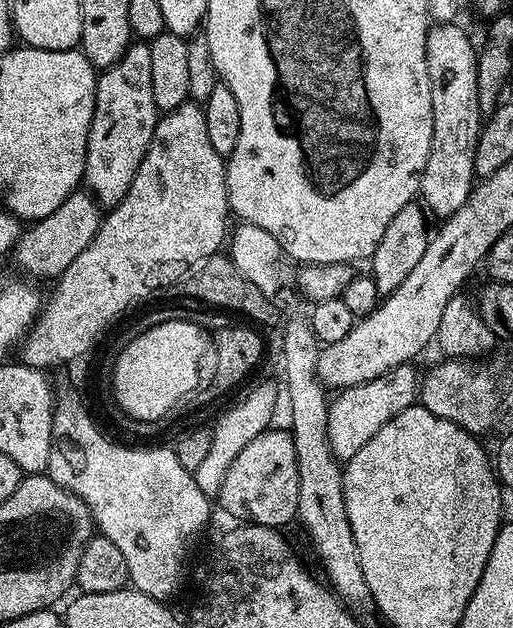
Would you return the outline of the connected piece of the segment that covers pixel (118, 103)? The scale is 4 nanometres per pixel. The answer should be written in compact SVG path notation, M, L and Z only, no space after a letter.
M132 42L124 54L110 68L103 68L97 73L96 102L92 114L92 126L88 130L88 150L86 151L85 187L103 209L115 208L128 194L132 178L152 142L154 128L158 125L160 113L156 98L152 98L152 50L149 43Z

